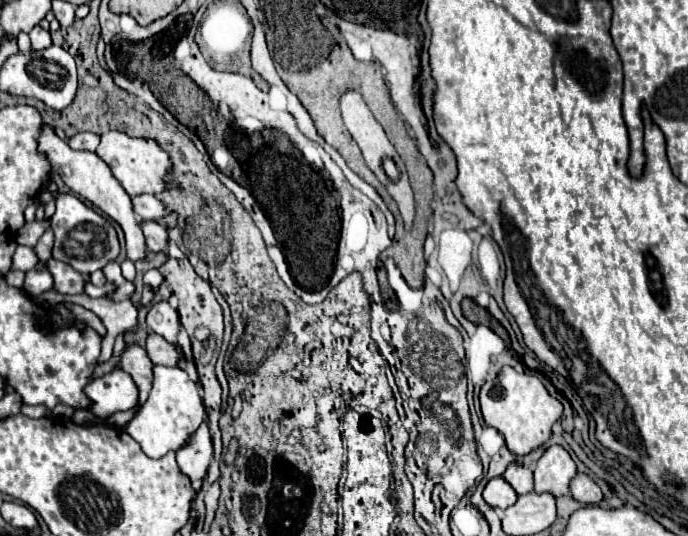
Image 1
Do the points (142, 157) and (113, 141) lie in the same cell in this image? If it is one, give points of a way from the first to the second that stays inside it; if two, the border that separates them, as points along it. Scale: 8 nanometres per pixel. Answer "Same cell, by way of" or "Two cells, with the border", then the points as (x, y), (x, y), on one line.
Same cell, by way of (126, 153)

